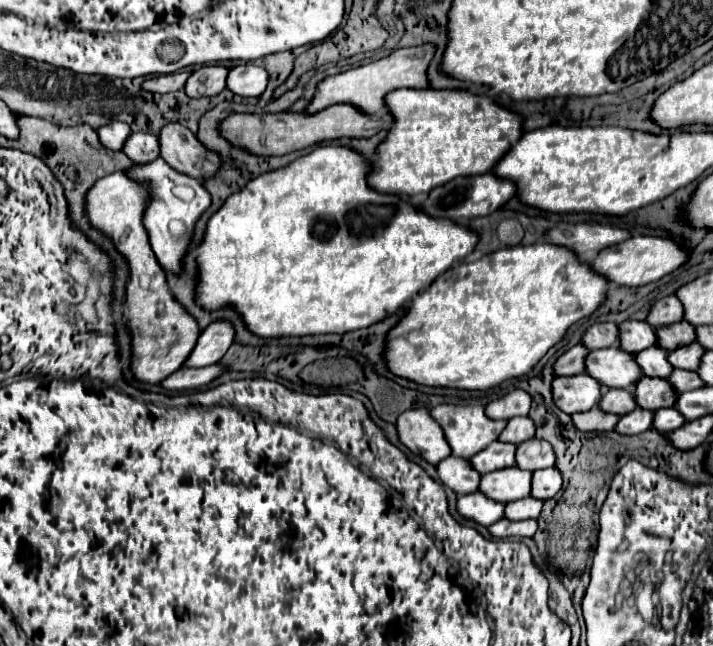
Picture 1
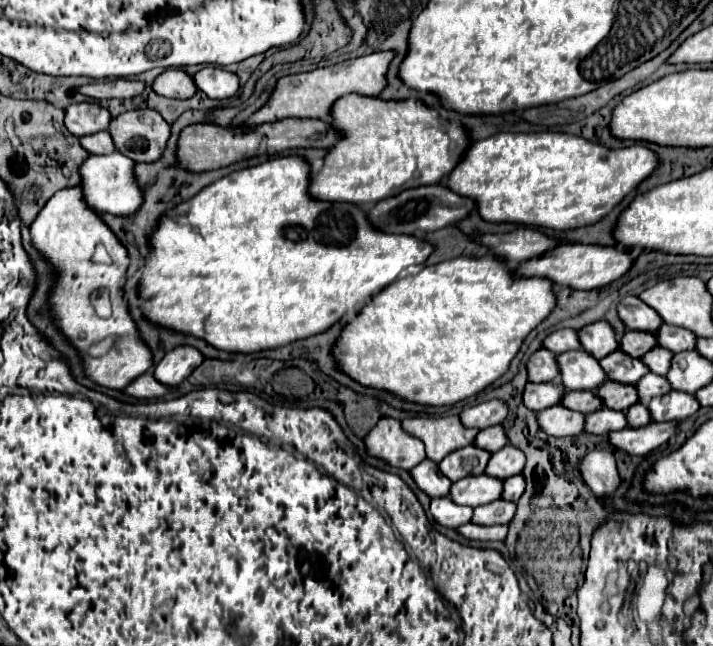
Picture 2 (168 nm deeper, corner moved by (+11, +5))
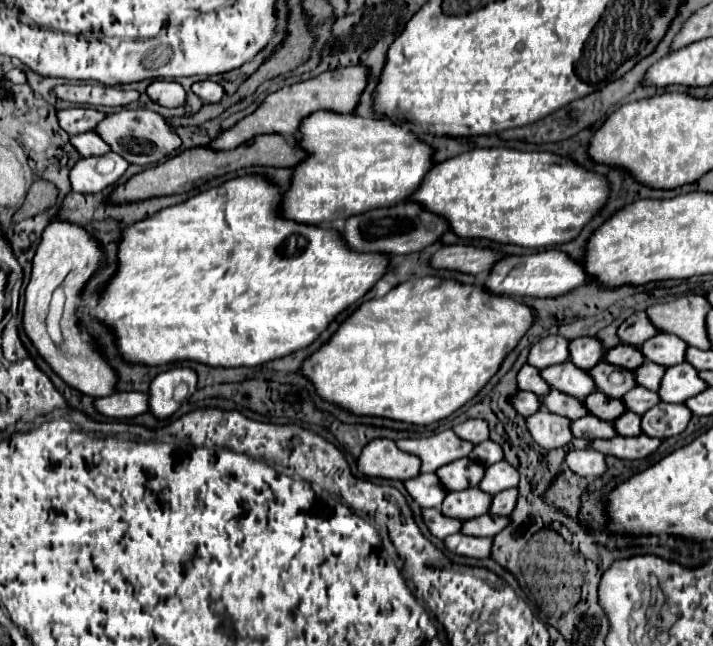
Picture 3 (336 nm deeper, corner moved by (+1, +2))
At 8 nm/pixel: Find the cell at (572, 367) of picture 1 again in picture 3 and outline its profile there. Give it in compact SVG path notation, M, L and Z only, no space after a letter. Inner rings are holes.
M524 364L522 370L518 372L518 386L520 386L520 390L530 390L538 396L548 394L552 390L552 386L548 386L548 382L542 382L540 370L530 364Z

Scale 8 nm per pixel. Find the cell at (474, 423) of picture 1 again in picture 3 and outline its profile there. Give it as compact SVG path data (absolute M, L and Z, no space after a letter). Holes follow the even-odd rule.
M450 428L432 436L402 438L396 444L404 452L420 456L422 460L420 472L436 472L440 466L468 456L474 448L472 442L462 442Z

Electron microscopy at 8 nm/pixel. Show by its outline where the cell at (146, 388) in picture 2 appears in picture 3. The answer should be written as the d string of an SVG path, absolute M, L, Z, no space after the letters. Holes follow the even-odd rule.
M116 392L96 400L100 414L108 418L134 418L148 410L148 392Z

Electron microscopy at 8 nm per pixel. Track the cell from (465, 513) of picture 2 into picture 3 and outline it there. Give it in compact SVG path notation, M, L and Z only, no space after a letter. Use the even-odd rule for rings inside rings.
M428 508L428 510L422 512L422 516L424 516L424 522L428 524L430 532L436 538L440 538L440 540L444 540L446 536L462 530L462 520L458 520L458 518L446 518L438 508Z

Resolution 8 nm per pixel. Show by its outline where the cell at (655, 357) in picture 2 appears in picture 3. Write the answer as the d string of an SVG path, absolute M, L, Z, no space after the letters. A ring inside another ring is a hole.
M644 362L638 370L636 370L636 382L640 386L646 386L650 390L658 390L660 382L662 382L662 374L664 374L666 366L658 366L656 362Z

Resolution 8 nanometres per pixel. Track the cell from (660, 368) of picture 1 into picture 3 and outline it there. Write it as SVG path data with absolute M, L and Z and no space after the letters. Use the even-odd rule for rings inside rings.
M604 360L590 370L590 376L594 378L596 388L612 398L622 398L626 392L630 392L636 386L632 370L610 366L610 362Z

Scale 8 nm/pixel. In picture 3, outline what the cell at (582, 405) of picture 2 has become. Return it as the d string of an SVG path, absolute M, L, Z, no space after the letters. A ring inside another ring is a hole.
M550 390L548 396L542 398L542 404L554 412L554 414L560 414L560 416L566 416L570 420L578 420L582 416L588 414L586 406L582 406L582 400L578 398L572 398L568 394L562 394L558 390Z

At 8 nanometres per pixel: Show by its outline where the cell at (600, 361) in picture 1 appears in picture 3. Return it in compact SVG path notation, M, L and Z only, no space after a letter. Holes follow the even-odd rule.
M570 360L544 368L542 378L556 390L570 394L574 398L580 398L580 400L596 392L594 378L590 378L586 370L578 370L578 366L574 366Z

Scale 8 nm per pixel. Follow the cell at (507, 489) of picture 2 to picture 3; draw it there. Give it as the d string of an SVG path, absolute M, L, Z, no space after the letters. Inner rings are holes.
M518 488L502 490L500 494L494 496L492 506L490 506L490 514L494 514L494 516L510 516L514 512L516 502L518 502Z

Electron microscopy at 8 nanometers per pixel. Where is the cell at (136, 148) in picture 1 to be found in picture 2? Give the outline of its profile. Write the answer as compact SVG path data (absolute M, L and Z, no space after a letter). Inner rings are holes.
M98 131L94 135L84 135L80 139L80 145L88 151L88 153L112 153L114 151L114 143L112 143L112 137L106 133L106 131Z

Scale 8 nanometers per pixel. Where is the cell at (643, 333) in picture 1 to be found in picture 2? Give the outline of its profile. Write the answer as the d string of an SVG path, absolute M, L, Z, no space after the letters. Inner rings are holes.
M596 321L592 325L586 325L578 331L580 345L586 353L590 353L594 359L602 359L604 355L616 351L616 335L614 329L606 321Z

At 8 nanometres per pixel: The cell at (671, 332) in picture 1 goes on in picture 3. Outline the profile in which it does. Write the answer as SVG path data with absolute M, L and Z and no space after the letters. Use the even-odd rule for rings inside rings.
M618 344L616 348L608 350L604 358L606 358L606 362L610 362L614 366L628 368L628 370L636 370L644 362L642 352L636 346L624 346L624 344Z

